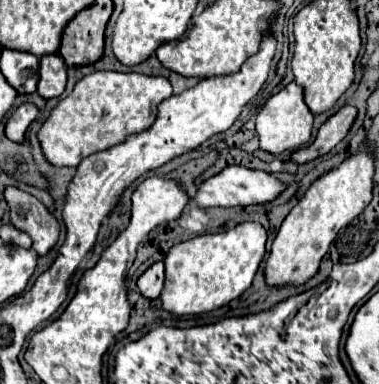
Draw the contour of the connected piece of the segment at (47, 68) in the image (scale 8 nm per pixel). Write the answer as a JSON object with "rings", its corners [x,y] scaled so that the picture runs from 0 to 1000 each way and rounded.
{"rings":[[[135,138],[108,148],[108,180],[103,180],[103,221],[98,242],[119,258],[156,253],[172,237],[172,159],[156,138]]]}

